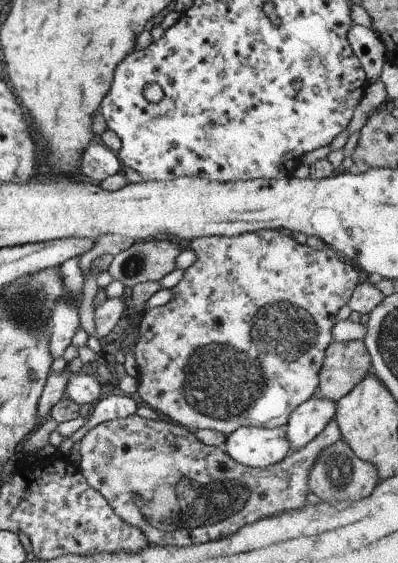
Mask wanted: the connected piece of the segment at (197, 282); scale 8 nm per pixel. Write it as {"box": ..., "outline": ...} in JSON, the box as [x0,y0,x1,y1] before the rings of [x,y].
{"box":[134,229,359,437],"outline":[[[260,229],[237,237],[193,238],[190,248],[196,254],[196,262],[193,262],[190,268],[185,268],[184,278],[172,289],[172,300],[164,306],[146,309],[136,321],[140,332],[140,340],[134,348],[139,381],[136,398],[140,404],[152,408],[166,420],[181,424],[193,432],[200,429],[212,429],[222,432],[227,437],[242,427],[262,426],[275,429],[284,426],[294,409],[317,393],[324,355],[330,343],[333,342],[332,329],[339,321],[337,316],[340,308],[350,302],[354,289],[359,285],[358,272],[354,270],[350,262],[344,260],[331,247],[313,250],[308,245],[298,243],[294,237],[280,232],[279,229]]]}

